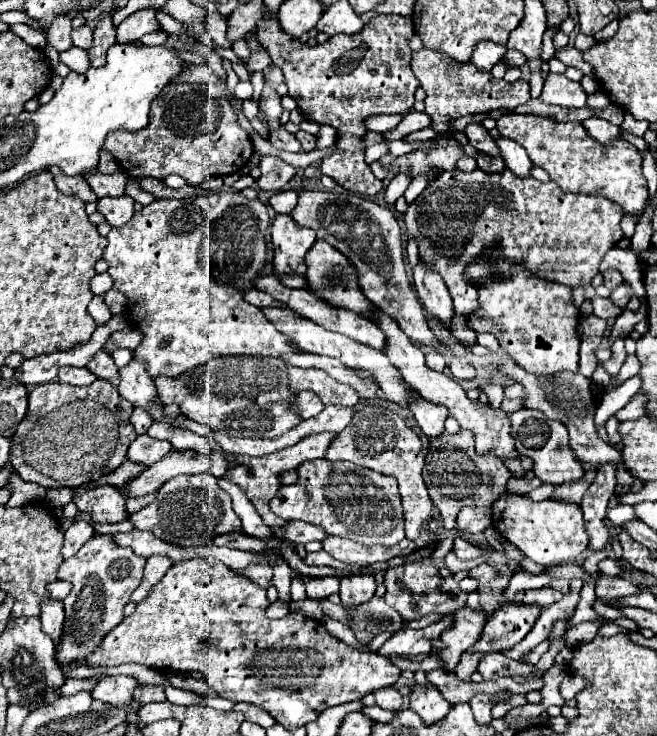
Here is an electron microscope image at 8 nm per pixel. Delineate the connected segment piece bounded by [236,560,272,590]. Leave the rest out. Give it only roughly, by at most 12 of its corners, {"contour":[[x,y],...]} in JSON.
{"contour":[[266,560],[250,564],[240,576],[254,580],[260,588],[272,584],[272,568]]}

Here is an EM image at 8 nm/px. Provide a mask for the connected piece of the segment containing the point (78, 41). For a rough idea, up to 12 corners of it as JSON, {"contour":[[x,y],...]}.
{"contour":[[86,24],[72,30],[74,46],[88,50],[92,30]]}

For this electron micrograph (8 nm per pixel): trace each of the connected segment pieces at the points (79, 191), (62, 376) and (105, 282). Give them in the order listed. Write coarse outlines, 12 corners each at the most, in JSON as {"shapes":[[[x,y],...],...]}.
{"shapes":[[[50,168],[60,192],[74,194],[84,202],[98,196],[84,176],[66,176],[60,168]],[[64,366],[60,382],[90,386],[98,376],[88,368]],[[96,274],[90,282],[94,294],[112,290],[114,280],[110,274]]]}

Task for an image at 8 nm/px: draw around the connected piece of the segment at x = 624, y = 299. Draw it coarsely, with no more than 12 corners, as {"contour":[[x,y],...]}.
{"contour":[[622,282],[612,290],[610,300],[618,306],[626,306],[634,296],[632,288]]}

